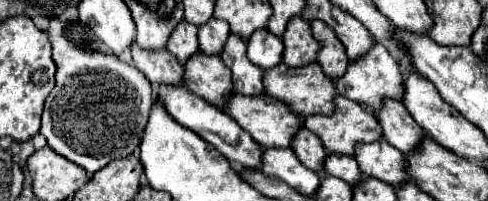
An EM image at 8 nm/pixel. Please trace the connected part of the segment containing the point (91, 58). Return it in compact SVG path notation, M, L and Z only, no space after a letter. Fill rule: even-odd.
M51 19L49 39L57 65L57 85L45 101L39 133L53 151L93 175L109 161L123 159L139 147L153 105L151 83L133 65L127 65L115 55L77 49L63 33L59 19Z

